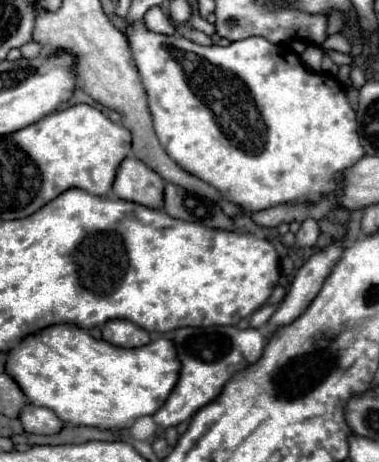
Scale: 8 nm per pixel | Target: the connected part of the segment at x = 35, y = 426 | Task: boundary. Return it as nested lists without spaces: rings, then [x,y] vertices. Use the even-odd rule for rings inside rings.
[[[27,405],[23,409],[21,423],[27,433],[37,433],[37,435],[55,435],[65,427],[65,423],[51,409],[41,409],[33,405]]]

